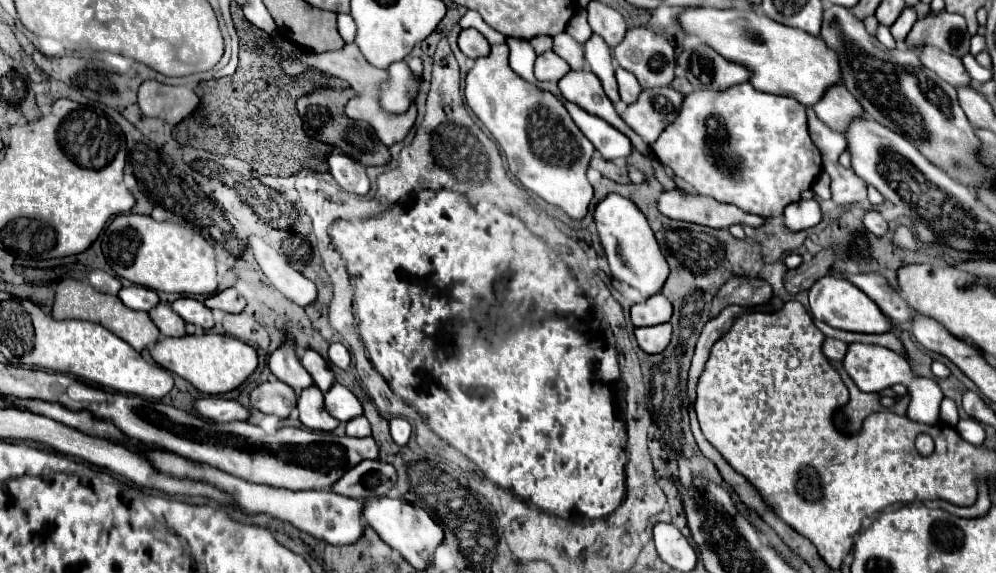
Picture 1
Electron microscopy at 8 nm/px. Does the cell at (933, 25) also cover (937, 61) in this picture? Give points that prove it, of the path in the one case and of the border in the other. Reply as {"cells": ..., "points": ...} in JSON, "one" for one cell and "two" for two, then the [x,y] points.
{"cells":"two","points":[[914,49],[928,44],[962,59]]}

